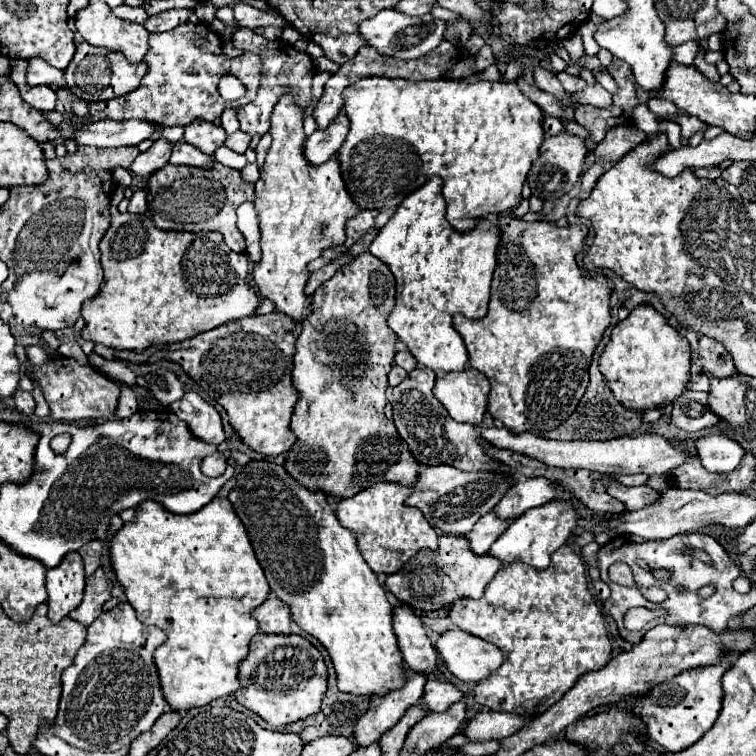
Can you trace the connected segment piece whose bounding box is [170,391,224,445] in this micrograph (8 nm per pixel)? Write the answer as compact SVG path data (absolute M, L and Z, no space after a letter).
M188 391L182 399L174 401L170 409L190 425L192 433L204 441L210 443L222 443L224 441L224 429L222 429L222 417L220 413L204 401L198 393Z

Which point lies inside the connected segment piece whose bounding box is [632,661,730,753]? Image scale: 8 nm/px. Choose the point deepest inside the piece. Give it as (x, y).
(678, 712)

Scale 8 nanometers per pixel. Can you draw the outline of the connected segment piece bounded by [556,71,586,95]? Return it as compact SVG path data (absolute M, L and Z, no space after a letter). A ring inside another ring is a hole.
M564 71L562 73L556 73L556 77L558 77L558 81L562 83L562 87L564 87L564 91L568 95L572 95L576 91L582 91L586 87L586 81L582 77L572 77L572 75L564 73Z

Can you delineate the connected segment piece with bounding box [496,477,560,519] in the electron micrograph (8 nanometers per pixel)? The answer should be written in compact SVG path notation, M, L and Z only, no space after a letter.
M530 477L524 479L520 483L516 483L506 497L502 497L502 501L496 505L496 513L502 519L516 519L520 517L524 511L544 505L548 501L554 501L556 493L558 493L558 485L548 481L546 477Z

